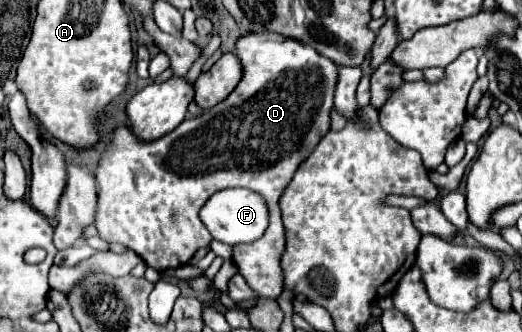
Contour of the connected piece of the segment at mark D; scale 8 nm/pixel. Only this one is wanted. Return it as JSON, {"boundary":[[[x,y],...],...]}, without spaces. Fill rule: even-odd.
{"boundary":[[[247,33],[237,41],[235,55],[243,63],[243,79],[235,91],[219,105],[207,109],[197,119],[185,119],[169,135],[155,139],[153,143],[141,143],[133,131],[119,127],[113,133],[113,141],[103,155],[97,169],[97,219],[95,227],[99,235],[109,243],[119,243],[135,251],[149,267],[163,273],[189,263],[197,249],[209,247],[211,233],[199,219],[203,203],[217,191],[229,187],[245,187],[263,195],[269,207],[269,227],[265,235],[249,245],[233,247],[233,261],[247,285],[259,297],[277,299],[283,291],[281,253],[285,249],[285,227],[281,221],[279,199],[285,187],[291,183],[297,167],[305,161],[321,137],[329,131],[329,113],[333,109],[333,91],[337,85],[337,65],[313,51],[313,47],[283,37],[279,33]]]}

